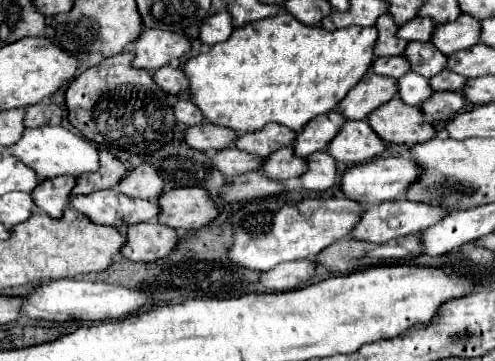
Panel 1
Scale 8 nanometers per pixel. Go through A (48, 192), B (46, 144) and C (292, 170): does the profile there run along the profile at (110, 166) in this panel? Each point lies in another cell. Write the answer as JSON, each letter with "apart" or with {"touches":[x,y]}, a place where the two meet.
{"A":{"touches":[73,187]},"B":{"touches":[96,170]},"C":"apart"}

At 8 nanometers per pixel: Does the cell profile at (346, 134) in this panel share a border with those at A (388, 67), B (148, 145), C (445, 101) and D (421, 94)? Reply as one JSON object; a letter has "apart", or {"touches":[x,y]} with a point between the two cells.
{"A":"apart","B":"apart","C":"apart","D":"apart"}

